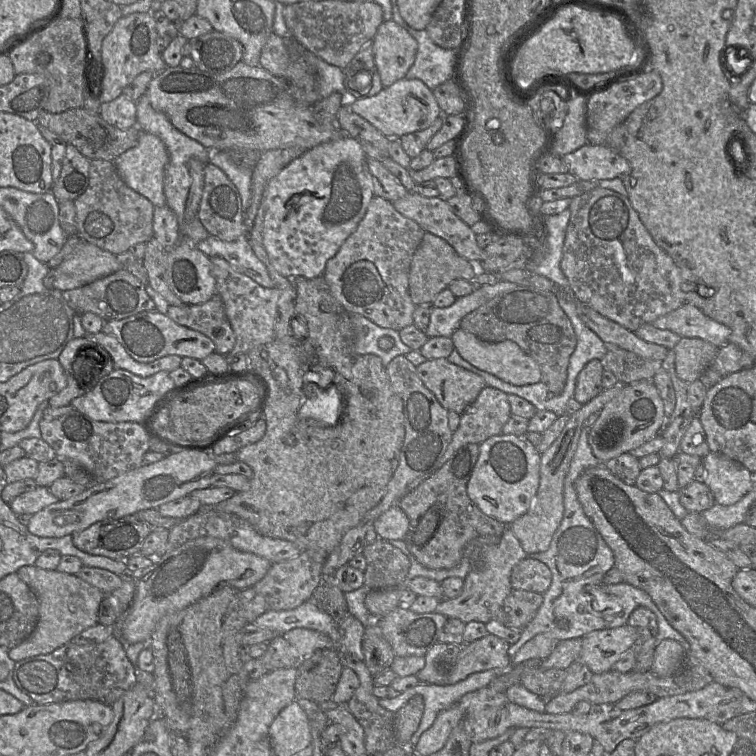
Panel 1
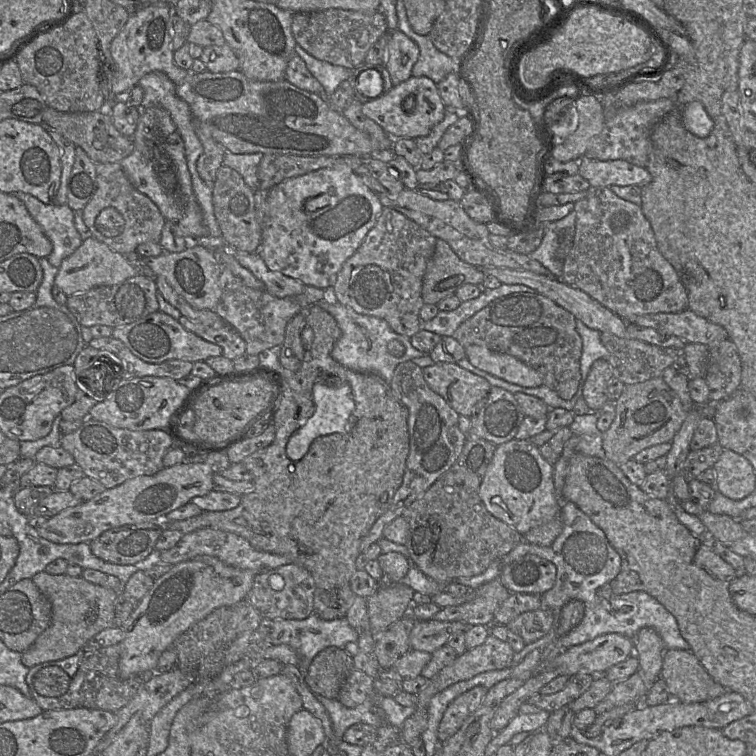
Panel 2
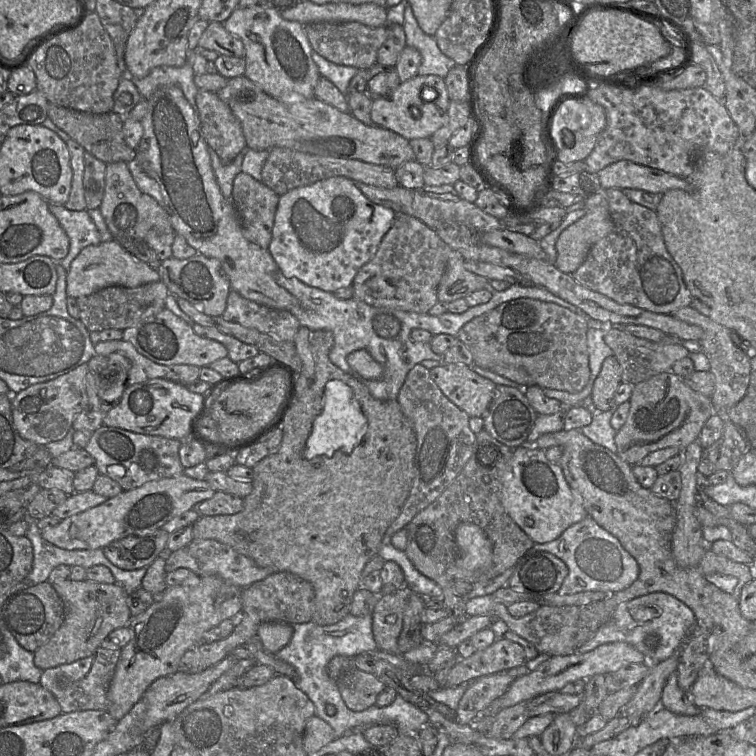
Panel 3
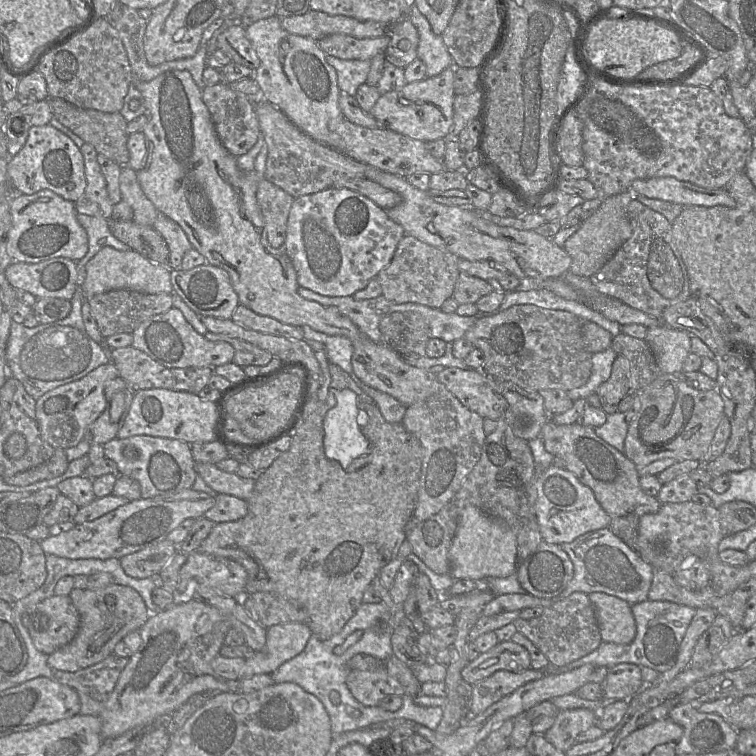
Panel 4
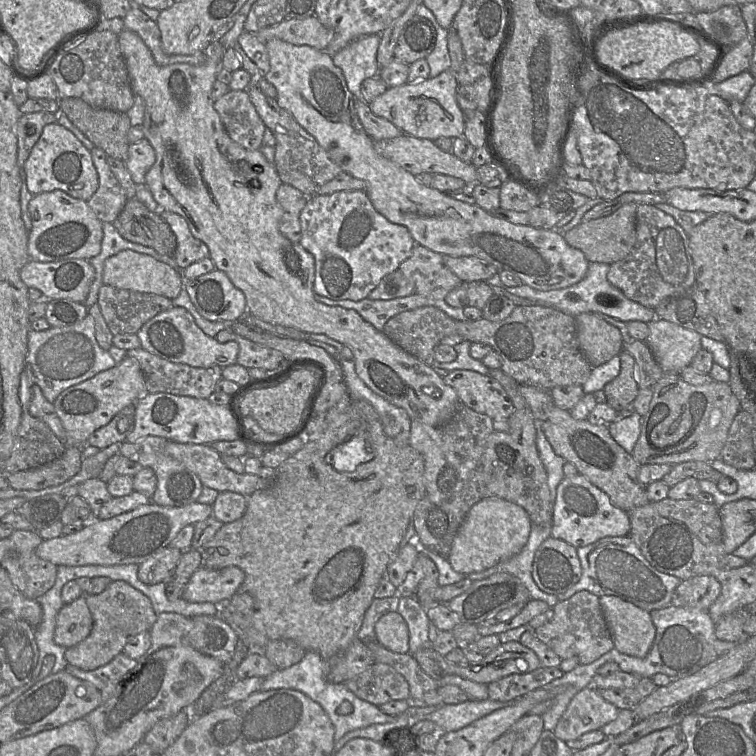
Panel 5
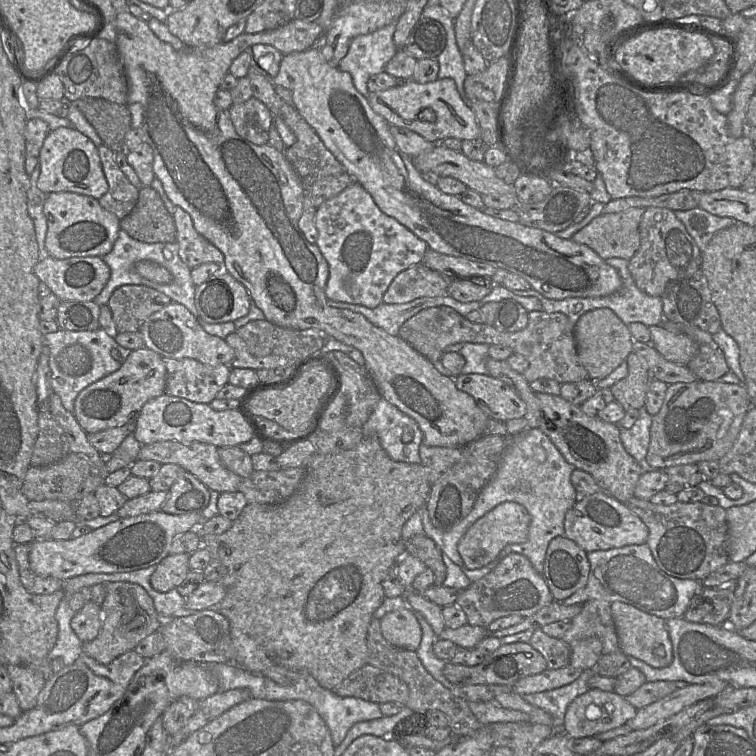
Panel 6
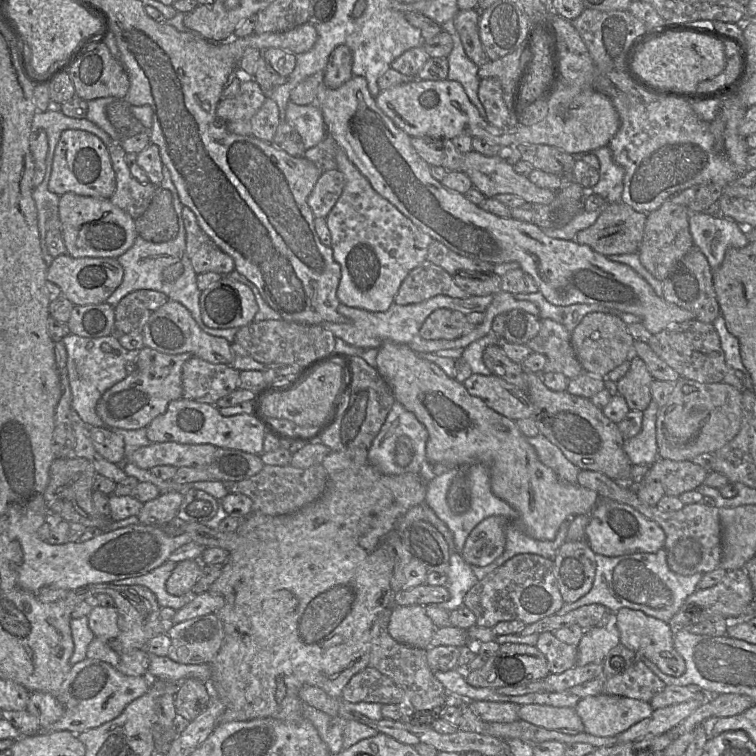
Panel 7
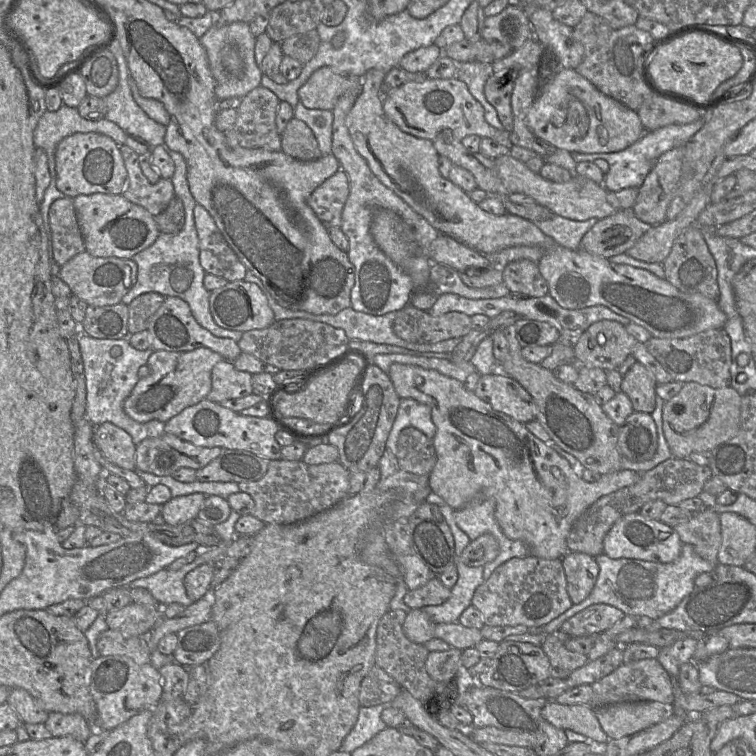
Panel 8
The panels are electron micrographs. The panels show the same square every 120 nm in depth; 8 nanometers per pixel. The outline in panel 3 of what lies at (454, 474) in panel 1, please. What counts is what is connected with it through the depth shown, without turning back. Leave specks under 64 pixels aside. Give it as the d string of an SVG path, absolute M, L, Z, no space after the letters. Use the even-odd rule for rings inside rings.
M485 430L475 434L476 441L472 455L465 464L460 474L443 491L443 493L429 506L420 511L406 526L407 547L406 554L417 570L427 578L437 583L443 590L443 600L449 615L457 619L457 623L462 623L467 616L465 610L466 601L454 590L454 584L459 581L471 584L487 581L495 578L505 570L516 565L518 560L526 552L534 547L531 538L511 519L501 504L501 490L503 484L503 472L513 455L513 448L510 448L494 439ZM461 523L473 523L479 526L487 534L493 545L492 563L489 567L478 570L466 570L460 566L458 549L455 542L455 531Z

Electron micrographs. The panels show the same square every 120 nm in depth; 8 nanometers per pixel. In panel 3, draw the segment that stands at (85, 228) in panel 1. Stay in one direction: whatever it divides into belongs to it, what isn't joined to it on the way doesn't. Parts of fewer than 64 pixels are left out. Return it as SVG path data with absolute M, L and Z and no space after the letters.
M127 162L108 163L105 171L105 189L99 210L114 239L144 240L150 230L175 232L165 210L157 201L137 187Z

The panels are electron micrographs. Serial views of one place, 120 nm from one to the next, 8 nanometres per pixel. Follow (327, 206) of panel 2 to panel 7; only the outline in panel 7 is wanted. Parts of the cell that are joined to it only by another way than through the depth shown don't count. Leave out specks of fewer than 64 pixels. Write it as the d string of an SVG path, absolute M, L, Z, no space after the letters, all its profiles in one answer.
M334 145L337 169L345 178L345 186L335 205L325 218L331 233L333 257L341 267L337 297L342 304L372 312L384 312L393 303L399 287L411 270L427 259L428 247L434 240L420 230L388 200L380 196L348 159L345 151Z

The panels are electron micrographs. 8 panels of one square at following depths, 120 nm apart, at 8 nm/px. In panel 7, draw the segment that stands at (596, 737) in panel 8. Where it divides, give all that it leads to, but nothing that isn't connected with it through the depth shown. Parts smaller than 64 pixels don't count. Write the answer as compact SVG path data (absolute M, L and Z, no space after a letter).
M525 704L520 706L519 718L549 730L567 728L584 732L583 722L574 708Z

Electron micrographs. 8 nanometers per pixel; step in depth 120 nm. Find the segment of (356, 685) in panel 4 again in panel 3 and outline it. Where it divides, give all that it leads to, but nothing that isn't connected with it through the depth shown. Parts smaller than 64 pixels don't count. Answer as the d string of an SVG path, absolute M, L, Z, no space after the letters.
M354 669L338 681L338 688L346 706L352 711L363 711L376 704L386 685L376 676Z

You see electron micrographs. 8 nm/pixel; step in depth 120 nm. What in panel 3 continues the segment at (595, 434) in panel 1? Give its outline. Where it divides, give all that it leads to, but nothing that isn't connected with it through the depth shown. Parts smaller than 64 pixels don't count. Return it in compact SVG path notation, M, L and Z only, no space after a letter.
M672 371L657 374L634 385L629 404L627 419L615 435L615 444L616 454L632 466L660 449L685 449L698 440L705 422L717 414L711 397L694 391Z

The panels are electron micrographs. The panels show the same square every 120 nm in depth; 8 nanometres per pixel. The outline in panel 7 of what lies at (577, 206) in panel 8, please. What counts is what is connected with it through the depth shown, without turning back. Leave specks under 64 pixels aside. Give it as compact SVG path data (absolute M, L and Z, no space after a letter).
M476 151L462 154L461 171L486 198L514 194L526 202L549 204L556 196L557 191L536 186L498 156L487 157Z

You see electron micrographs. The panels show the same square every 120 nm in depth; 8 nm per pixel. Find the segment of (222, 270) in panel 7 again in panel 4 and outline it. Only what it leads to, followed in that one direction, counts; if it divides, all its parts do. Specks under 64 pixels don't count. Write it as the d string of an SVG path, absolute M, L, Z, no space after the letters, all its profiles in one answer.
M163 214L157 216L152 226L167 243L169 249L168 267L180 269L184 254L193 248L187 235L176 222Z

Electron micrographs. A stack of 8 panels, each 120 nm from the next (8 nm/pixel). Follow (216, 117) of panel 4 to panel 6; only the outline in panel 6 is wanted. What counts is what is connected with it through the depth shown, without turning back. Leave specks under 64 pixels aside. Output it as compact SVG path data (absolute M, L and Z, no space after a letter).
M251 97L241 104L233 104L227 113L239 136L255 145L267 144L272 113L261 101Z

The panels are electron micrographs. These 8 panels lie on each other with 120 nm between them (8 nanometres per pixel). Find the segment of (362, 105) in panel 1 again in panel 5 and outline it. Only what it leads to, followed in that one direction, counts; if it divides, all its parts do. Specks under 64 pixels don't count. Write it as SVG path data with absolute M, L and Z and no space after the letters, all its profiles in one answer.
M453 25L448 29L448 52L451 63L447 70L433 78L388 88L384 93L368 103L371 112L391 122L403 134L419 139L433 141L440 137L454 139L462 136L466 117L456 100L456 89L458 86L456 73L465 56L461 40Z

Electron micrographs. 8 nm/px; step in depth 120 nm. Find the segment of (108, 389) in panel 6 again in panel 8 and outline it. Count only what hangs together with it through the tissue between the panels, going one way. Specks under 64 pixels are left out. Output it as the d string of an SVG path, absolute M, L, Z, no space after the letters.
M206 347L184 352L154 350L146 364L148 369L150 369L149 375L139 379L123 403L125 413L140 423L146 423L152 420L167 422L185 408L206 399L211 389L212 369L221 360L223 360L221 355Z

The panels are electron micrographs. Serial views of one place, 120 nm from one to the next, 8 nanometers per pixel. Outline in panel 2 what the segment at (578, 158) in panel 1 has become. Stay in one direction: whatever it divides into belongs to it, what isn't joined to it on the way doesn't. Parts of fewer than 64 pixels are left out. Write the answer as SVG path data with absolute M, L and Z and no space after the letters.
M583 156L579 160L579 171L592 188L618 186L645 186L652 180L646 167L634 165L626 160L599 161Z

